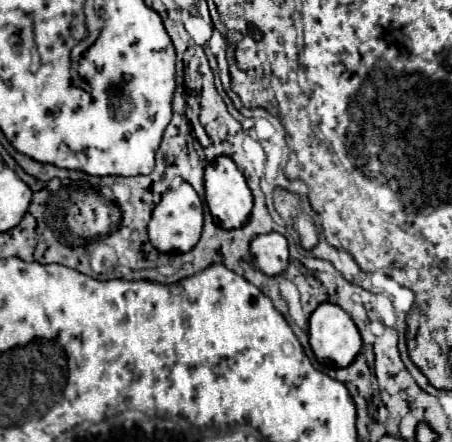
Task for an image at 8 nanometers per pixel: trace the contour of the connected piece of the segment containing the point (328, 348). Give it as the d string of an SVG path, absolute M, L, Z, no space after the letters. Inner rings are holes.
M323 302L309 318L309 344L321 364L343 368L359 354L361 336L343 308Z

